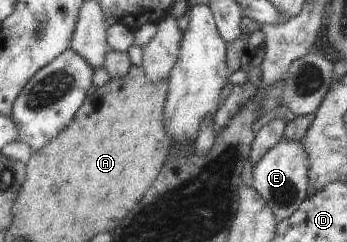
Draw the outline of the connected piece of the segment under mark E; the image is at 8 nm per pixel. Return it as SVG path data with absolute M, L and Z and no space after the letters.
M282 138L281 142L265 153L265 157L255 163L253 167L254 190L267 203L277 222L289 219L308 196L307 169L309 169L307 151L303 149L301 141L293 141L293 139L285 141Z

